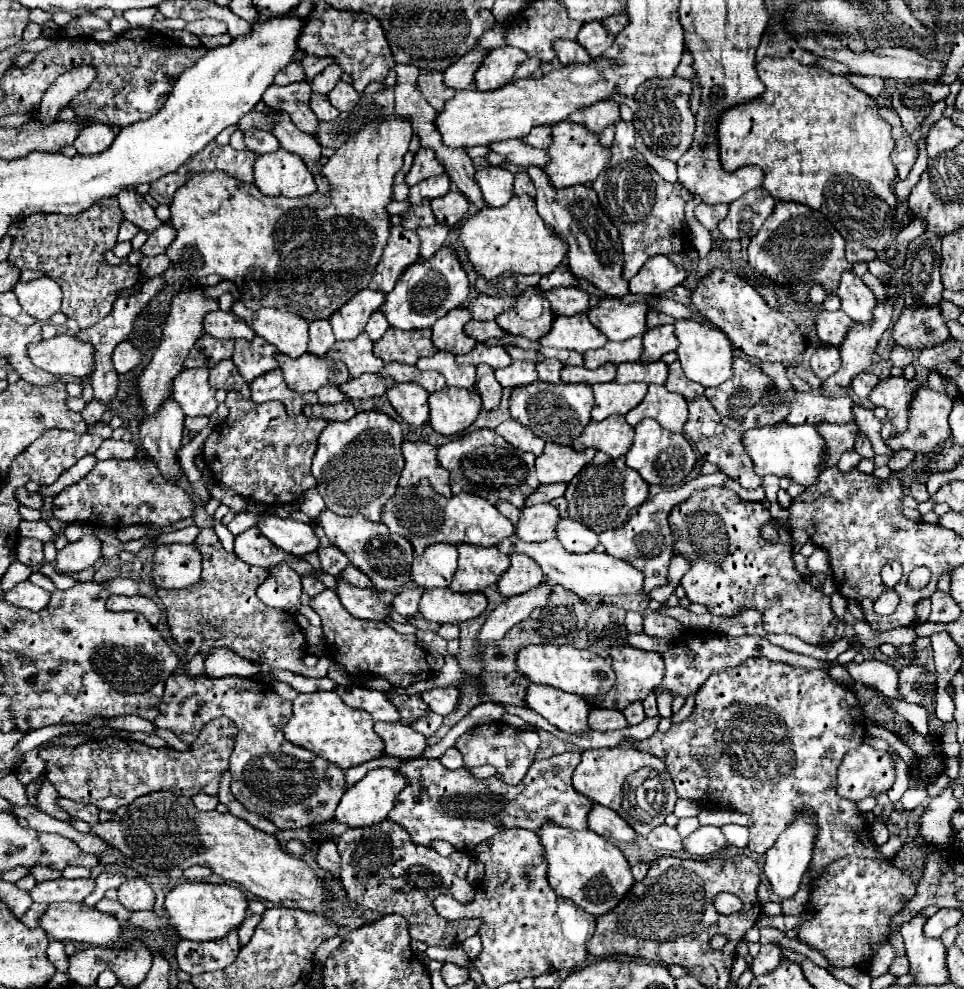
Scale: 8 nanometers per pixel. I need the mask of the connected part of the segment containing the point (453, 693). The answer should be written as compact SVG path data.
M448 686L448 688L434 688L428 692L422 692L422 696L424 696L424 702L432 708L432 712L440 716L448 716L458 710L462 692L458 688Z

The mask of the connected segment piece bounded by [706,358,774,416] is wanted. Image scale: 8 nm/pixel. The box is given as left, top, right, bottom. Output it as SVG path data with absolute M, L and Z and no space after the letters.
M734 358L732 370L734 370L734 376L730 380L726 380L724 384L720 384L716 388L706 388L706 398L710 400L710 404L716 408L716 412L720 416L738 416L740 408L752 408L754 404L758 404L762 394L774 386L774 380L770 376L766 376L760 366L756 366L744 358Z

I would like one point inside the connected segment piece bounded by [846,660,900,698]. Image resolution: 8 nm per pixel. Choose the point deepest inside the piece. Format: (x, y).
(883, 676)

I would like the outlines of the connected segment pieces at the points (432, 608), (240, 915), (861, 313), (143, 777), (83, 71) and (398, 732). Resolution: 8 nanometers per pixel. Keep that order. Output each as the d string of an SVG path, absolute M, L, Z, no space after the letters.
M428 588L420 598L420 614L438 624L458 624L480 616L486 610L482 592L458 594L450 588Z
M192 880L172 888L166 896L164 906L170 924L180 934L180 938L194 942L224 938L234 926L242 924L248 910L246 896L240 888L230 884L210 884L210 882L192 882Z
M846 272L840 280L840 286L836 294L842 300L842 310L860 324L868 324L874 320L874 308L876 308L876 296L872 290L852 272Z
M220 718L202 728L190 752L176 752L168 746L150 748L136 740L108 736L100 740L92 738L78 748L46 748L40 750L38 756L46 764L44 776L54 784L62 798L92 804L104 812L114 812L150 792L168 790L188 798L200 792L216 796L220 774L228 768L234 738L236 726L232 720Z
M78 66L72 68L70 72L64 72L44 94L42 104L40 104L40 112L38 112L38 120L42 124L52 124L58 116L58 112L68 106L68 102L82 90L86 90L90 86L90 82L94 80L94 68L92 66Z
M376 722L374 730L384 740L388 756L420 758L426 750L426 736L400 722Z

